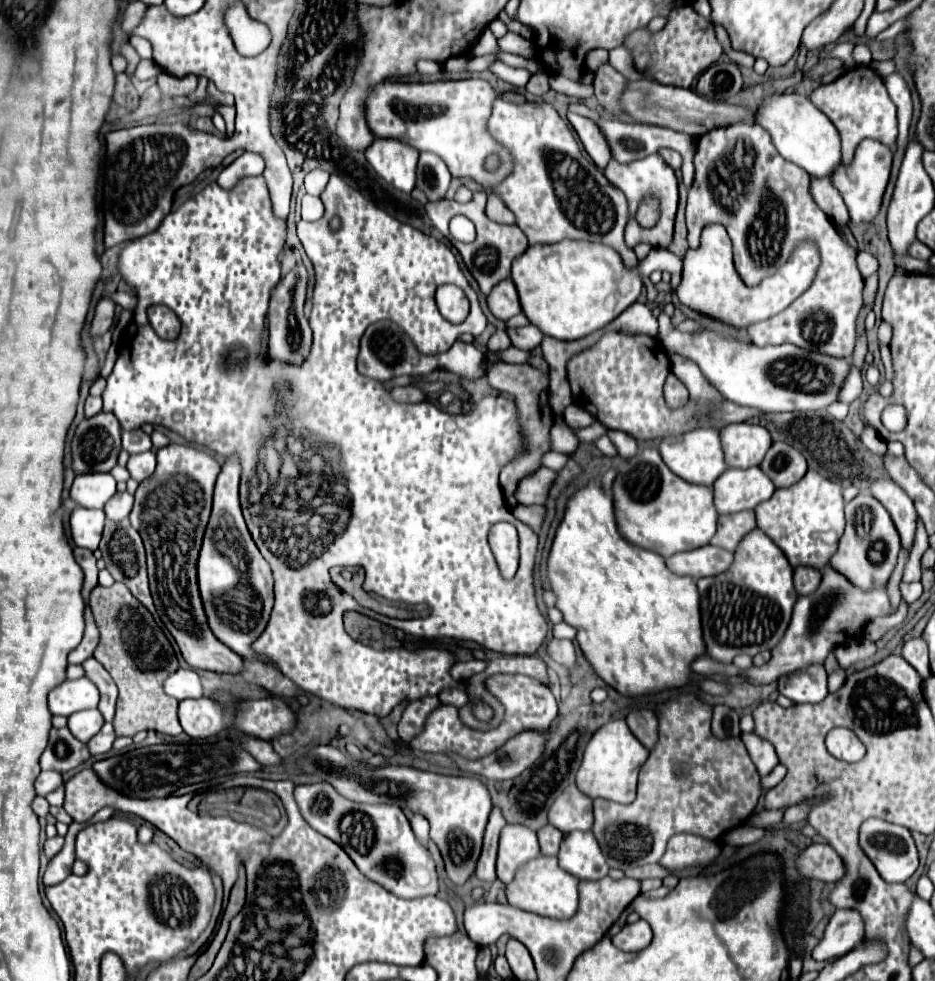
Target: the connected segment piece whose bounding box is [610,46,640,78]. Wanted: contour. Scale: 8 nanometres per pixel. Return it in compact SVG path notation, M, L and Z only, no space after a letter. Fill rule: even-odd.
M618 46L618 48L610 50L610 64L612 64L618 72L622 72L626 78L640 78L638 72L630 68L632 56L630 56L630 48L626 48L626 46Z

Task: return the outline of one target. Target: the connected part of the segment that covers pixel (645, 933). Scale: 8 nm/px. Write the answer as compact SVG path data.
M636 922L636 924L626 924L614 938L612 944L620 948L622 952L640 952L644 950L652 940L652 930L648 922Z

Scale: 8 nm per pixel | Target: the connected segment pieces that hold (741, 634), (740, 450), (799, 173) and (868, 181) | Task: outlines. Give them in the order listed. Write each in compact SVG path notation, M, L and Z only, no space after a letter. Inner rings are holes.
M760 530L748 532L748 538L744 538L736 546L734 562L726 572L712 576L712 578L700 578L698 590L700 590L704 642L706 642L708 654L720 662L732 662L732 658L738 654L756 656L762 650L772 650L784 636L784 632L790 624L794 602L798 598L794 584L792 584L790 562L786 560L784 552Z
M728 424L720 430L724 462L728 468L760 466L768 446L772 446L770 434L758 424Z
M730 124L724 128L716 128L706 132L704 136L700 136L698 140L698 150L694 156L694 166L696 166L696 174L694 174L694 190L704 190L706 188L706 206L686 206L686 224L688 224L688 244L690 248L698 248L700 244L700 232L704 226L708 224L722 224L734 244L734 266L736 272L740 274L740 278L744 280L746 286L756 286L762 282L764 278L764 260L770 260L772 256L766 252L768 246L774 246L774 258L772 260L788 260L790 256L790 242L814 242L818 252L820 252L820 266L816 270L816 276L810 284L810 288L800 294L786 310L782 310L780 314L772 316L770 320L764 320L760 324L752 324L748 328L748 334L752 338L752 342L756 346L766 346L766 344L796 344L800 348L806 350L820 350L822 354L832 354L832 356L850 356L854 350L854 338L856 338L856 318L858 312L862 308L862 288L864 288L864 280L858 272L856 266L856 250L852 250L836 232L834 224L830 222L830 218L818 208L818 204L812 200L810 196L810 176L806 170L802 170L800 166L784 160L776 148L770 142L770 136L766 134L766 130L762 128L752 128L752 124ZM744 142L744 152L752 152L752 166L744 168L740 164L730 162L732 166L728 170L736 172L736 180L740 180L740 184L718 184L720 176L716 176L716 168L718 164L726 162L730 154L734 154L736 144Z
M862 140L854 152L850 166L840 164L832 172L830 180L832 180L834 188L840 192L840 196L844 198L852 222L872 222L878 216L882 196L884 196L884 190L886 190L886 184L890 178L892 156L894 154L892 154L890 146L884 146L878 140Z

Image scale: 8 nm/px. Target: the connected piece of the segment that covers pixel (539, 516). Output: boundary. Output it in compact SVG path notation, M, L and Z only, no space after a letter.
M518 504L518 506L514 506L512 512L514 512L514 516L520 522L528 524L534 530L534 534L538 534L540 528L542 528L544 516L546 516L546 506L524 506L524 504Z

